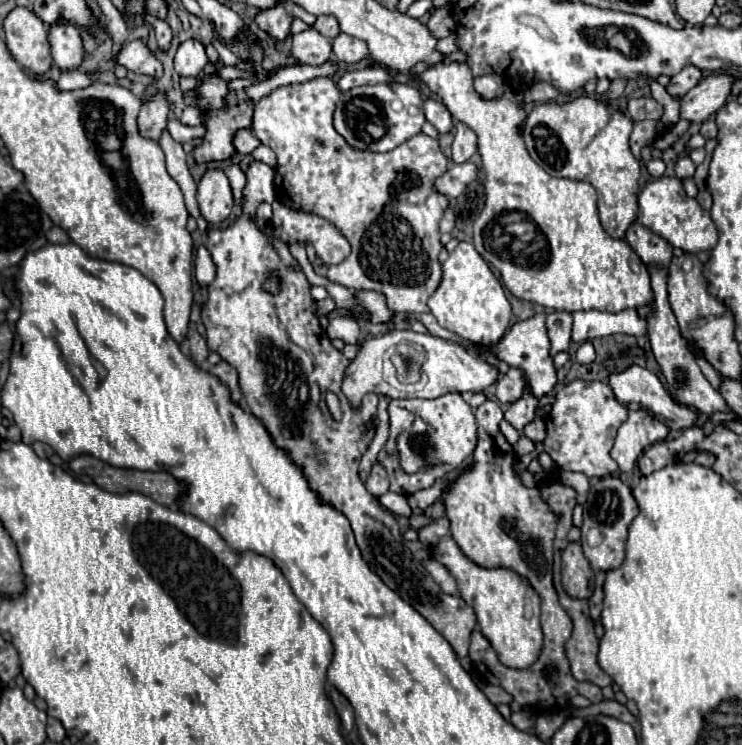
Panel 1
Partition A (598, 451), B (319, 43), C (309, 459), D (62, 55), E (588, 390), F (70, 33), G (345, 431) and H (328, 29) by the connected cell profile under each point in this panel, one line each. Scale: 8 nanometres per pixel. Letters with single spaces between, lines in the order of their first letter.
A E
B
C G
D F
H

